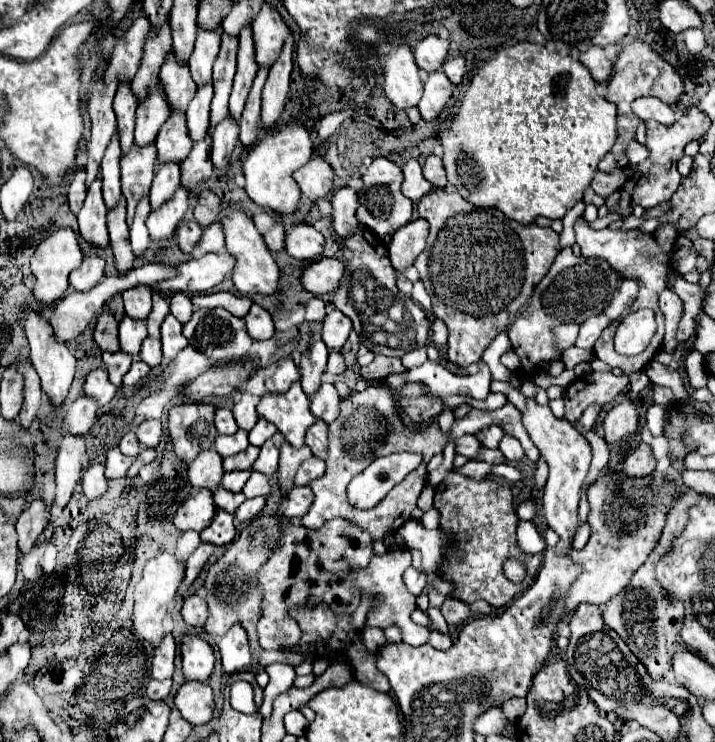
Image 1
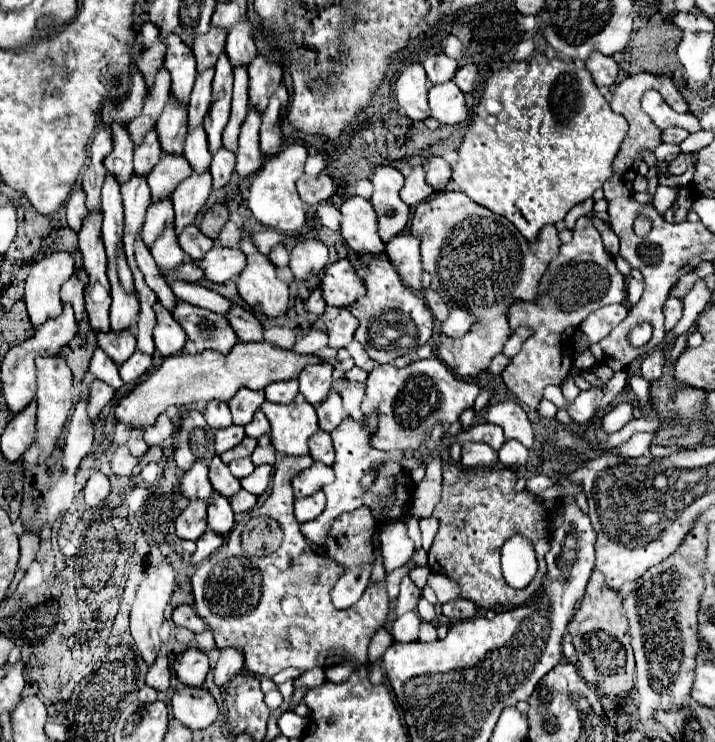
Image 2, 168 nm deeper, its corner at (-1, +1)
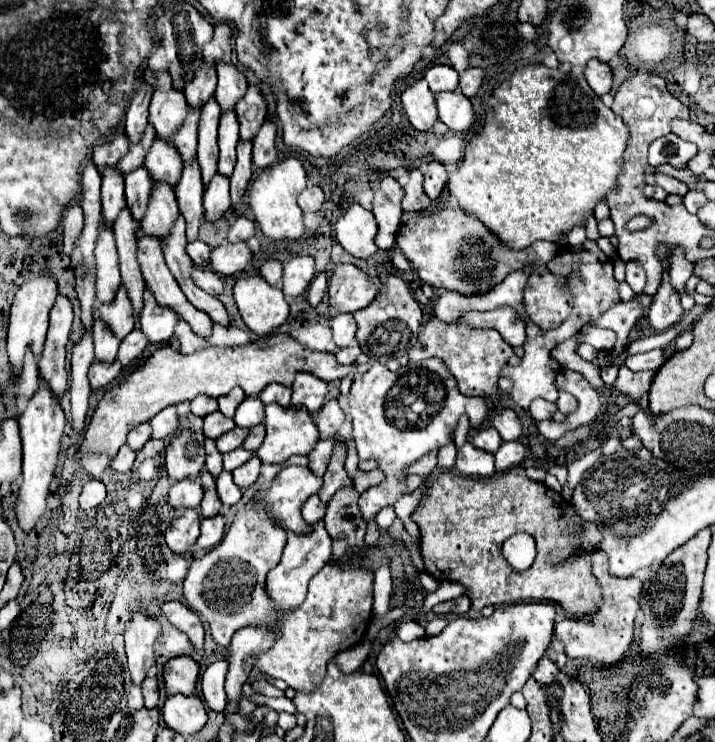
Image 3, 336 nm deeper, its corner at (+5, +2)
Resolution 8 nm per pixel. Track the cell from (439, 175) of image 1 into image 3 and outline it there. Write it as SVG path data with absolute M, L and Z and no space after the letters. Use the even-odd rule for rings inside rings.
M428 162L424 168L424 192L430 200L436 200L448 182L448 172L440 162Z

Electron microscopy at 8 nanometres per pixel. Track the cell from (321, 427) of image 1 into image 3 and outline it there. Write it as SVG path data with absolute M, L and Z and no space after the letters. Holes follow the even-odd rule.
M318 440L316 446L312 448L312 452L308 454L308 460L310 460L308 466L318 476L324 476L324 472L328 468L328 462L330 462L330 456L332 456L332 446L334 446L332 440Z

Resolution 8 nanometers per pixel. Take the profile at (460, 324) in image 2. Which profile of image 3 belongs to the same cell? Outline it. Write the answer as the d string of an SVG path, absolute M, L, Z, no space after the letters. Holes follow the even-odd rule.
M508 306L492 312L464 312L458 318L458 324L474 328L494 328L510 346L522 346L526 340L526 328L522 326L520 316Z

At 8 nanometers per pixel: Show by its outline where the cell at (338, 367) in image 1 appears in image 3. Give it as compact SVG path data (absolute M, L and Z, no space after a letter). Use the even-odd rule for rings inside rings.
M348 346L348 348L340 348L334 356L336 356L336 360L338 360L340 364L354 364L354 360L358 358L358 354L360 354L360 348Z

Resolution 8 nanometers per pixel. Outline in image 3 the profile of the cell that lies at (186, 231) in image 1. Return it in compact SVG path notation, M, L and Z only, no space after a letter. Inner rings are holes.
M200 240L188 242L186 252L188 252L188 256L192 258L192 262L194 262L196 266L206 266L206 260L210 258L210 246L204 244L204 242L200 242Z

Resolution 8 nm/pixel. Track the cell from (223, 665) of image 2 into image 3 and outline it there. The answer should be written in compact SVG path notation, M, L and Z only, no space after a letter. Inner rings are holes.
M216 660L202 674L204 702L210 710L216 710L216 712L222 712L226 708L226 692L224 692L226 670L228 670L228 662Z

